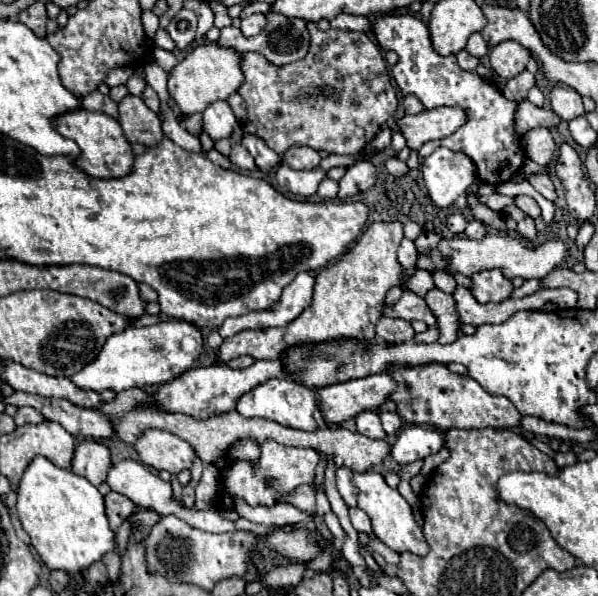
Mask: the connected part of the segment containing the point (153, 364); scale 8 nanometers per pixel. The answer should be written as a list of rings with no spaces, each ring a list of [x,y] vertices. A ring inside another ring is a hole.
[[[169,319],[169,321],[155,323],[151,327],[139,327],[139,329],[129,325],[125,331],[111,335],[105,341],[99,357],[91,361],[85,369],[81,369],[77,375],[73,375],[71,381],[77,387],[93,389],[97,393],[105,389],[113,389],[119,393],[131,387],[155,387],[155,385],[173,381],[175,377],[191,369],[201,349],[203,349],[201,333],[195,325],[187,321]]]

